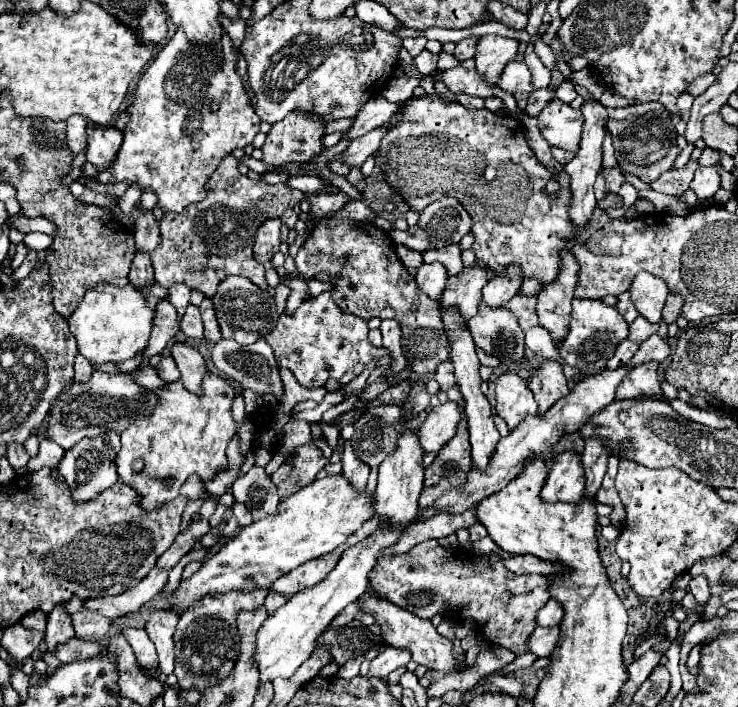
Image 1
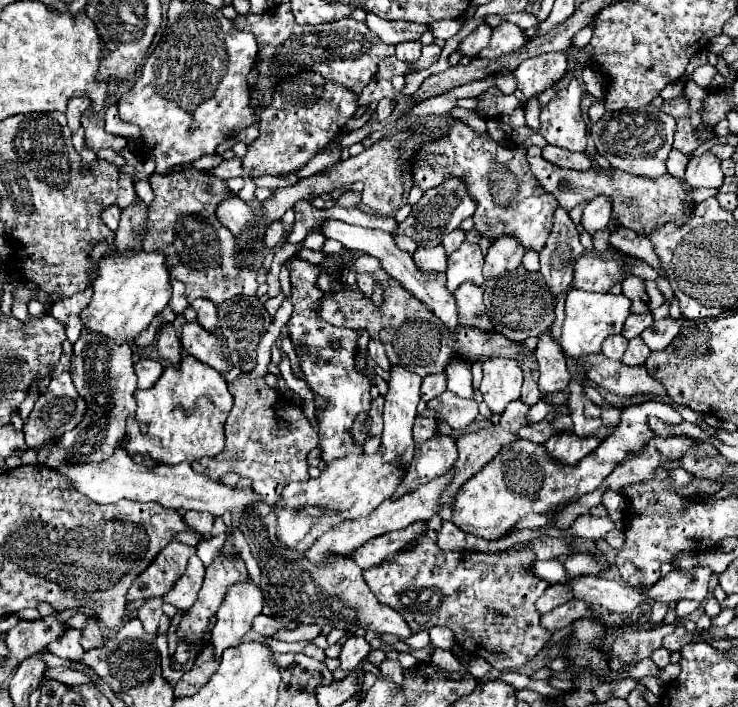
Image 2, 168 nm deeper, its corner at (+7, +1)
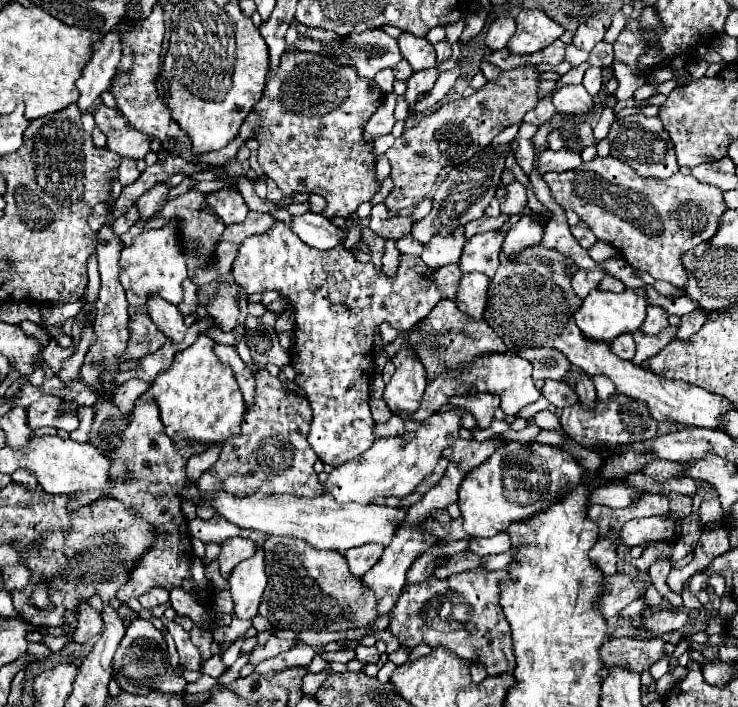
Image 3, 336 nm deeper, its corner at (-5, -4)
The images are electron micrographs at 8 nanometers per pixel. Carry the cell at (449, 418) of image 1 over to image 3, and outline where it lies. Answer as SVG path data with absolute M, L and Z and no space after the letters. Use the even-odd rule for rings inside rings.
M476 393L476 395L452 397L452 399L448 399L448 403L454 407L470 411L474 415L478 427L486 429L486 427L490 427L494 409L500 405L500 399L496 395L490 395L490 393Z

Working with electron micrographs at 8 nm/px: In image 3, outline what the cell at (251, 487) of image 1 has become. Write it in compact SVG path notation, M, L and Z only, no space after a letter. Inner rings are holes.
M266 535L264 543L268 587L260 603L260 615L270 621L274 629L290 631L346 631L364 629L380 619L376 615L376 597L362 579L348 571L342 553L330 549L316 549L296 537Z

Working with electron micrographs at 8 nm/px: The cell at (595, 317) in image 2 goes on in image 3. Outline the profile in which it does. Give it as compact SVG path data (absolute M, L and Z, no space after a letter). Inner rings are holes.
M594 289L584 299L580 311L576 311L574 315L576 325L580 327L586 339L604 341L604 343L612 343L622 333L638 331L640 325L644 323L644 317L646 317L646 293L642 289L636 289L636 291L624 289L622 293Z

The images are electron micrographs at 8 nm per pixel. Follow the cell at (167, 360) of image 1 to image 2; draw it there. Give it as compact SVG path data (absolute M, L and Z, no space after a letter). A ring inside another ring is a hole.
M142 358L140 362L134 364L134 370L136 370L136 376L138 376L138 388L140 390L146 390L146 388L152 388L156 378L160 378L162 374L162 364L158 360L150 360L150 358Z

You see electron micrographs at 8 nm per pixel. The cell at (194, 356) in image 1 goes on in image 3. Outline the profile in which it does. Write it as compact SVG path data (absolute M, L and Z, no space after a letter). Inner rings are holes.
M150 297L148 299L148 315L170 341L184 339L184 335L186 335L184 315L178 311L176 305L172 305L160 297Z

